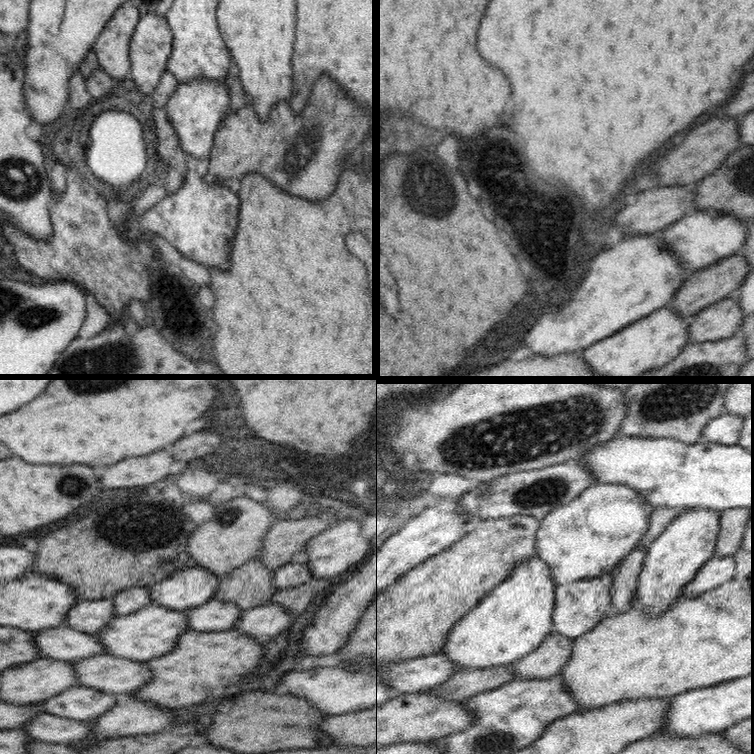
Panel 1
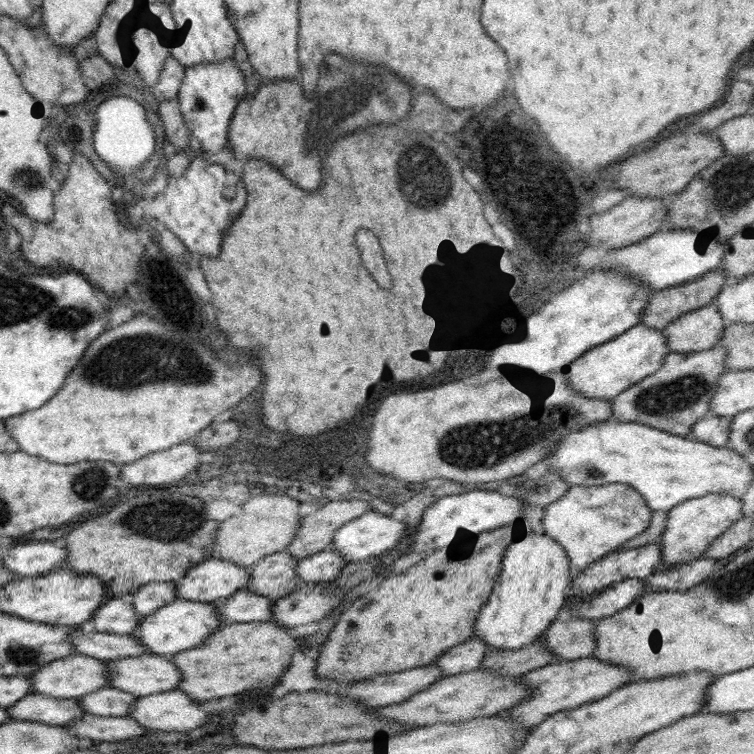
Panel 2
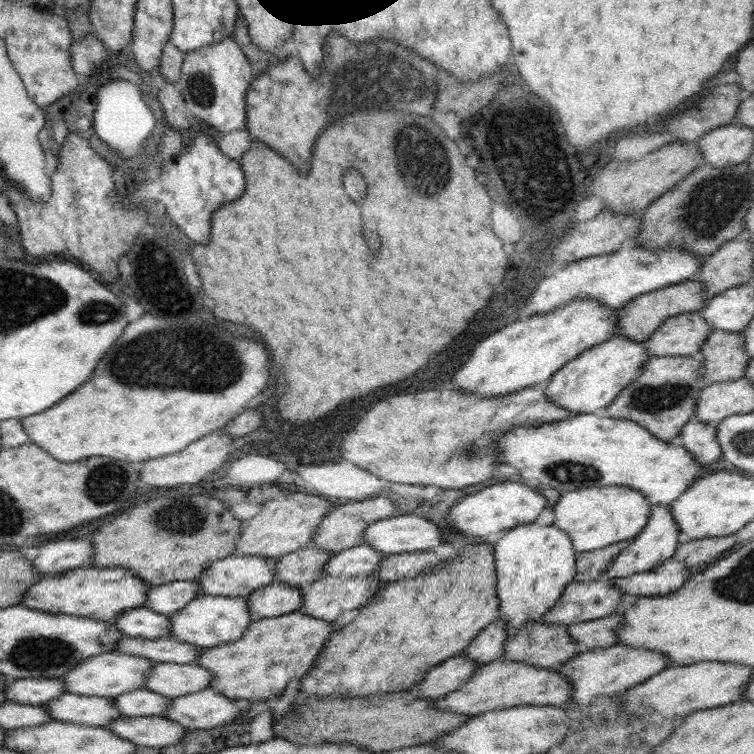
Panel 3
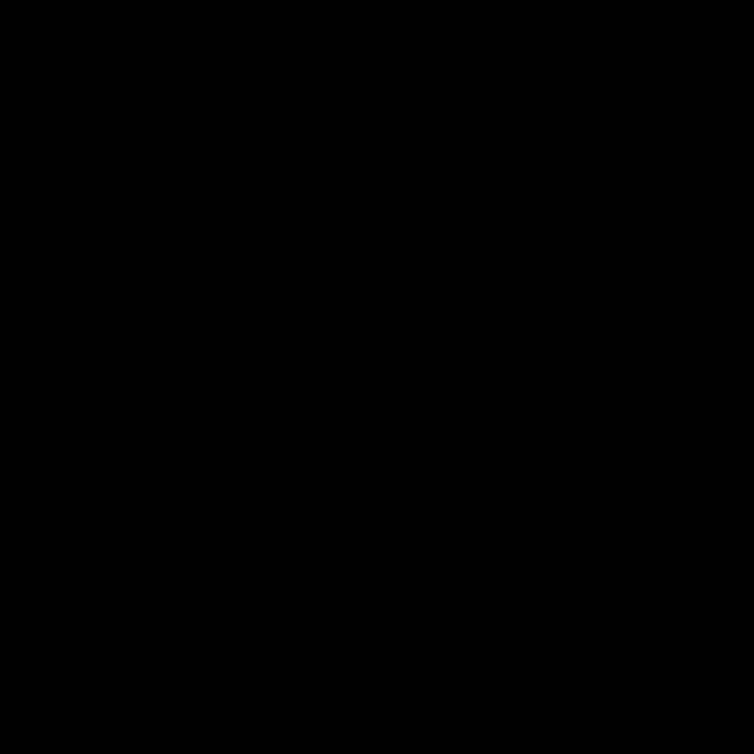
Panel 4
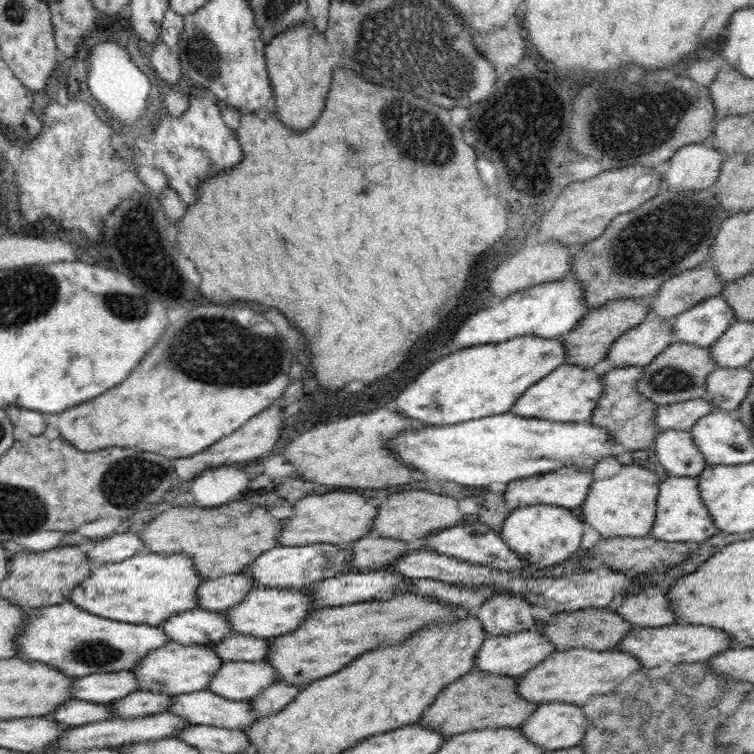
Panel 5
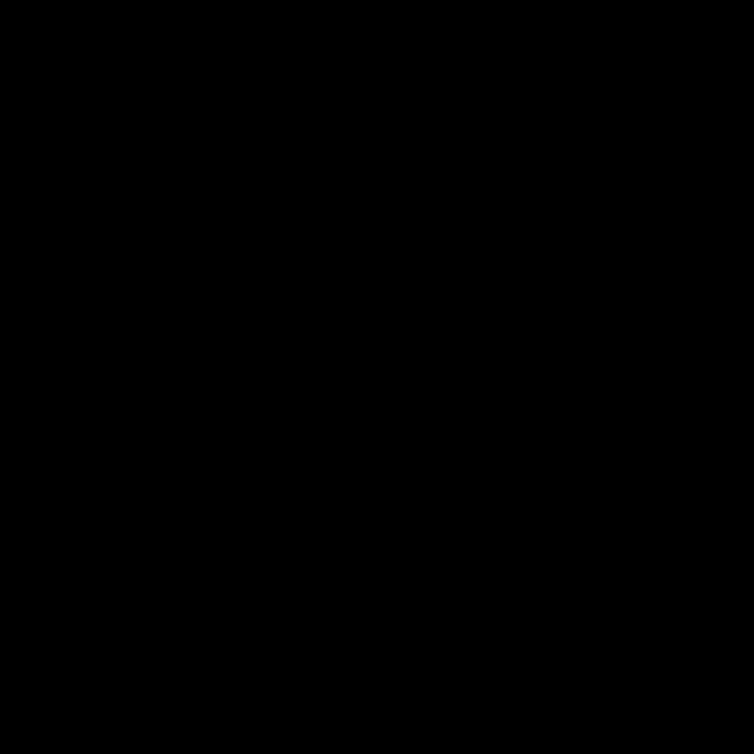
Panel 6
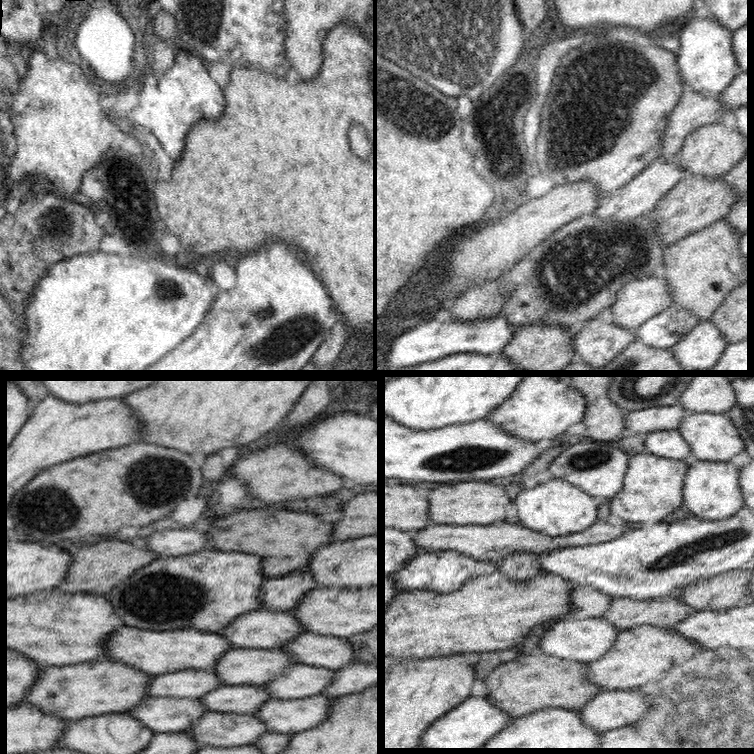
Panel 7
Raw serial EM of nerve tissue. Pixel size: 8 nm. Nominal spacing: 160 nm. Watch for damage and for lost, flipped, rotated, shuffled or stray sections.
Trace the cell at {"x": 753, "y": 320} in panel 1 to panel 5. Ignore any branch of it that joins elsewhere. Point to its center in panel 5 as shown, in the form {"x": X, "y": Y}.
{"x": 680, "y": 374}

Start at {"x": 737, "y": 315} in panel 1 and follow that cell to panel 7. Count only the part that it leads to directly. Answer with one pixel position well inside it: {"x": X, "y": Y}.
{"x": 601, "y": 341}

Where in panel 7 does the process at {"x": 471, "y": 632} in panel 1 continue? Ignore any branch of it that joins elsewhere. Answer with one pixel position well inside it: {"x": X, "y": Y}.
{"x": 556, "y": 508}

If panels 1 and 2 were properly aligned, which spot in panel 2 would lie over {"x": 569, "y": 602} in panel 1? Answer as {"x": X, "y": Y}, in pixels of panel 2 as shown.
{"x": 572, "y": 595}

